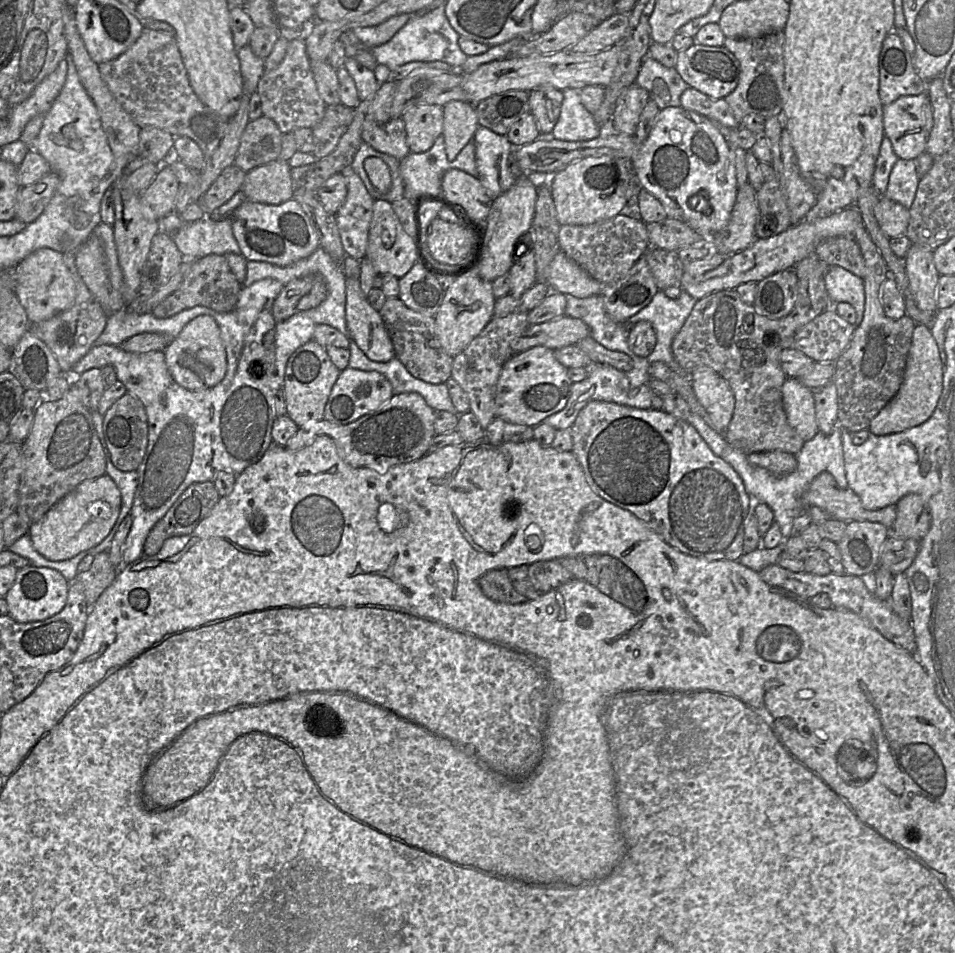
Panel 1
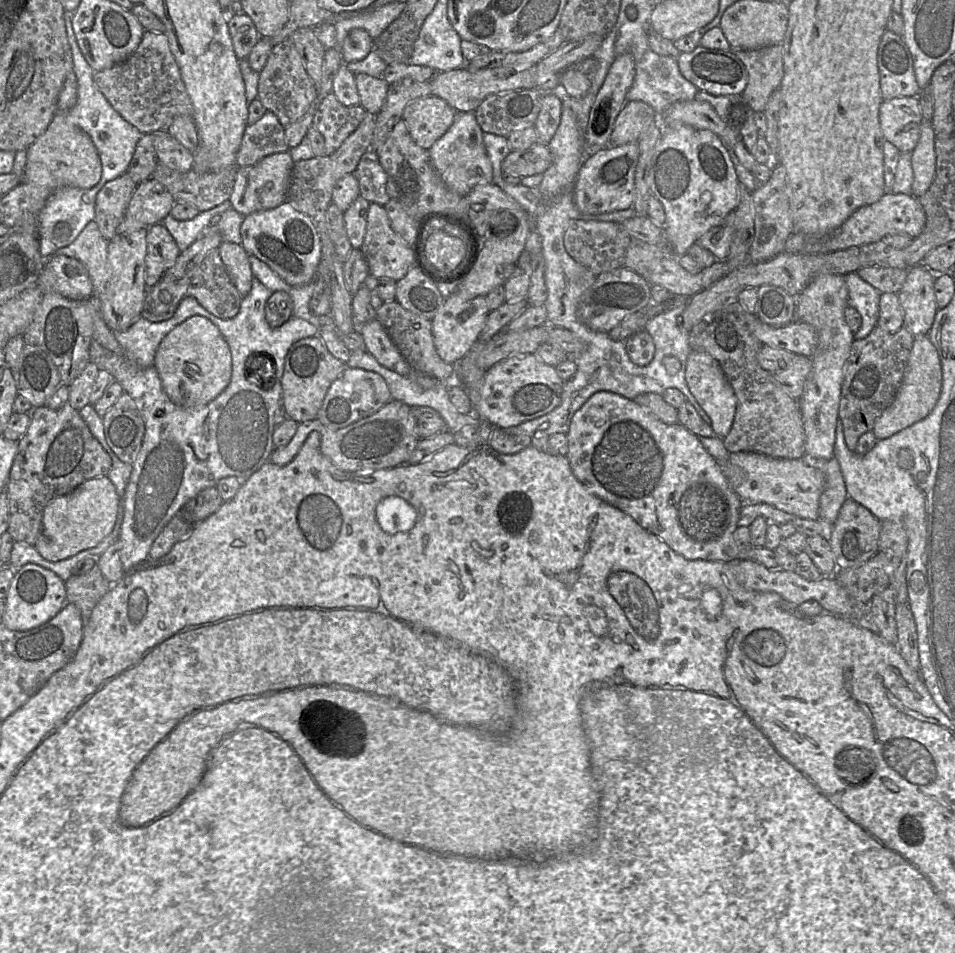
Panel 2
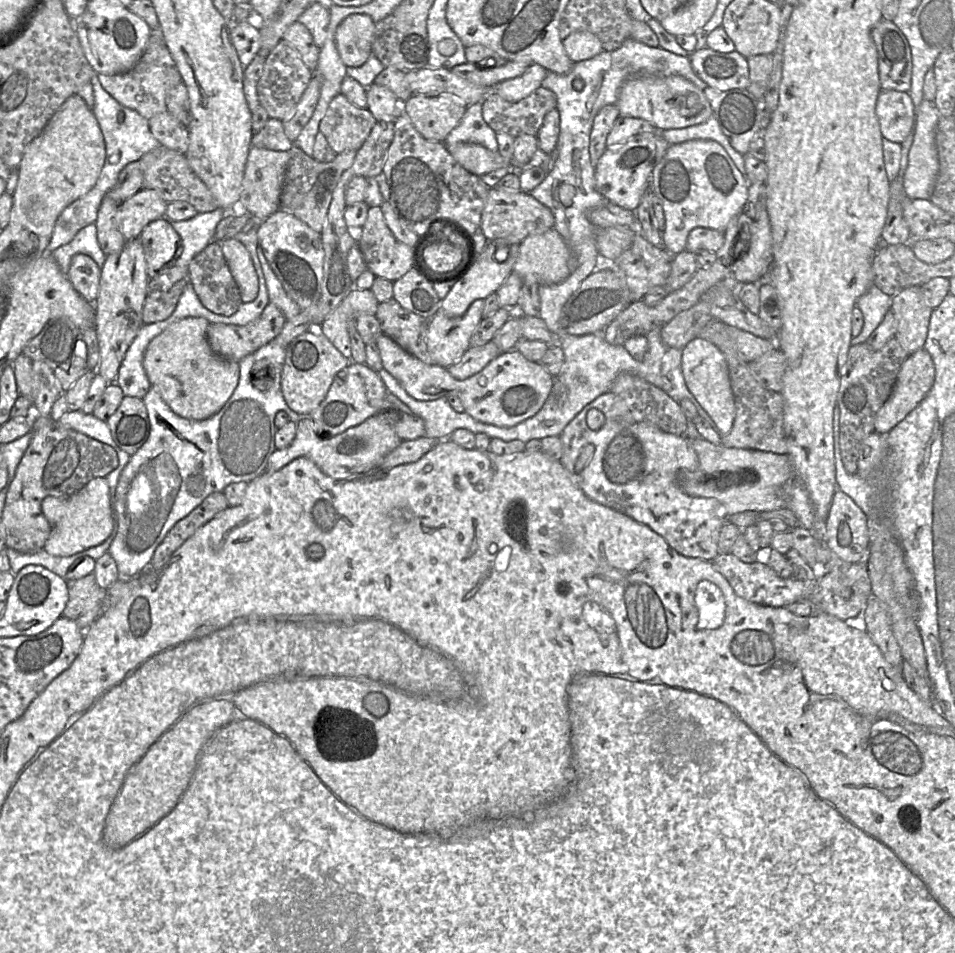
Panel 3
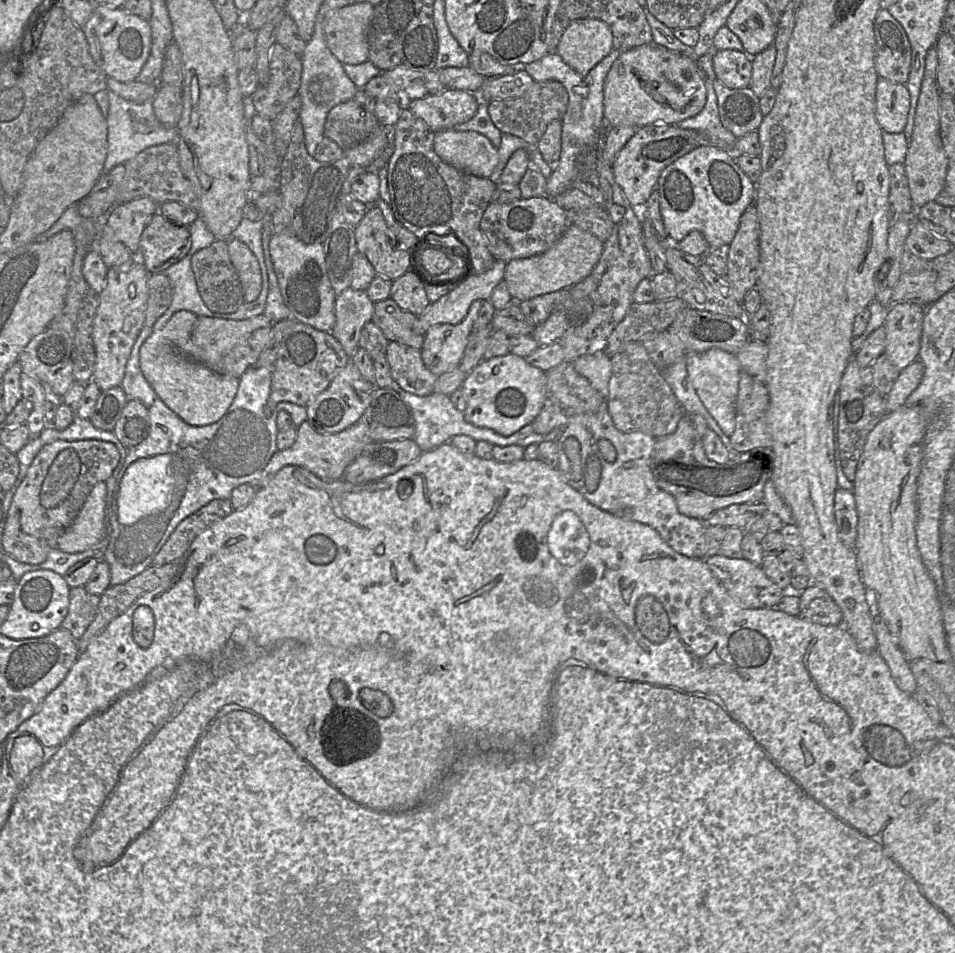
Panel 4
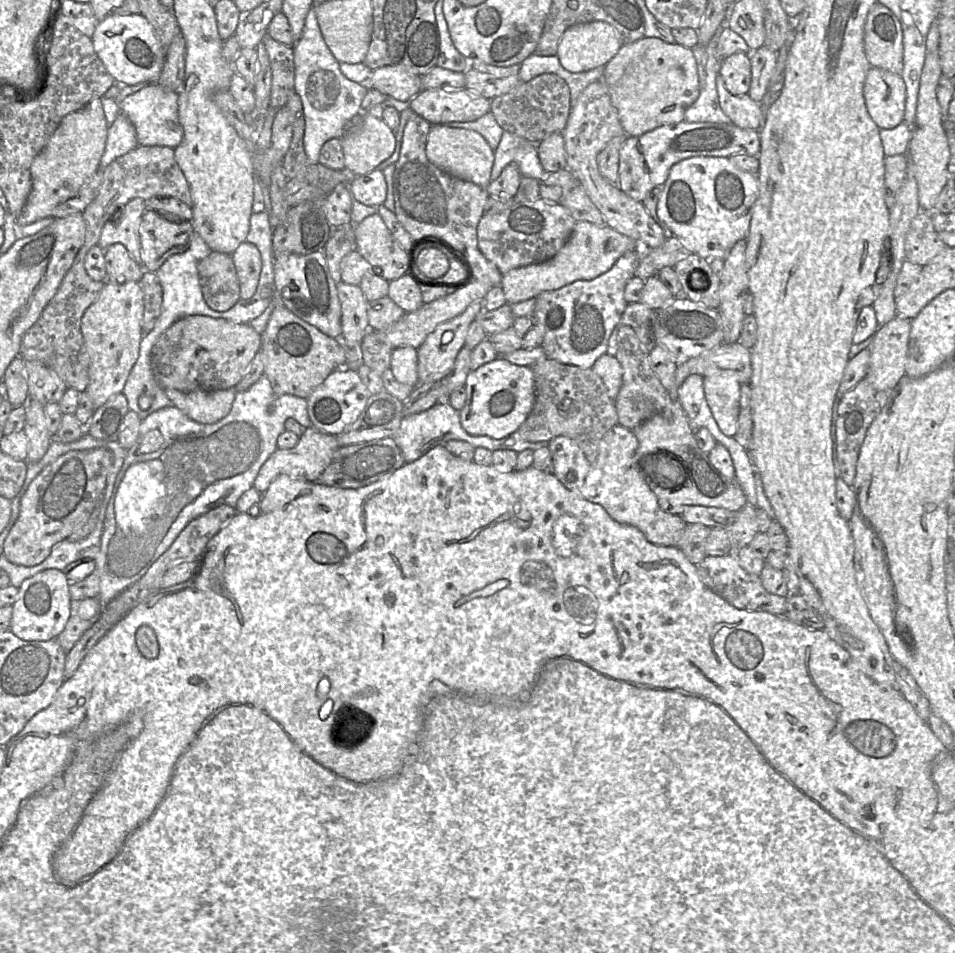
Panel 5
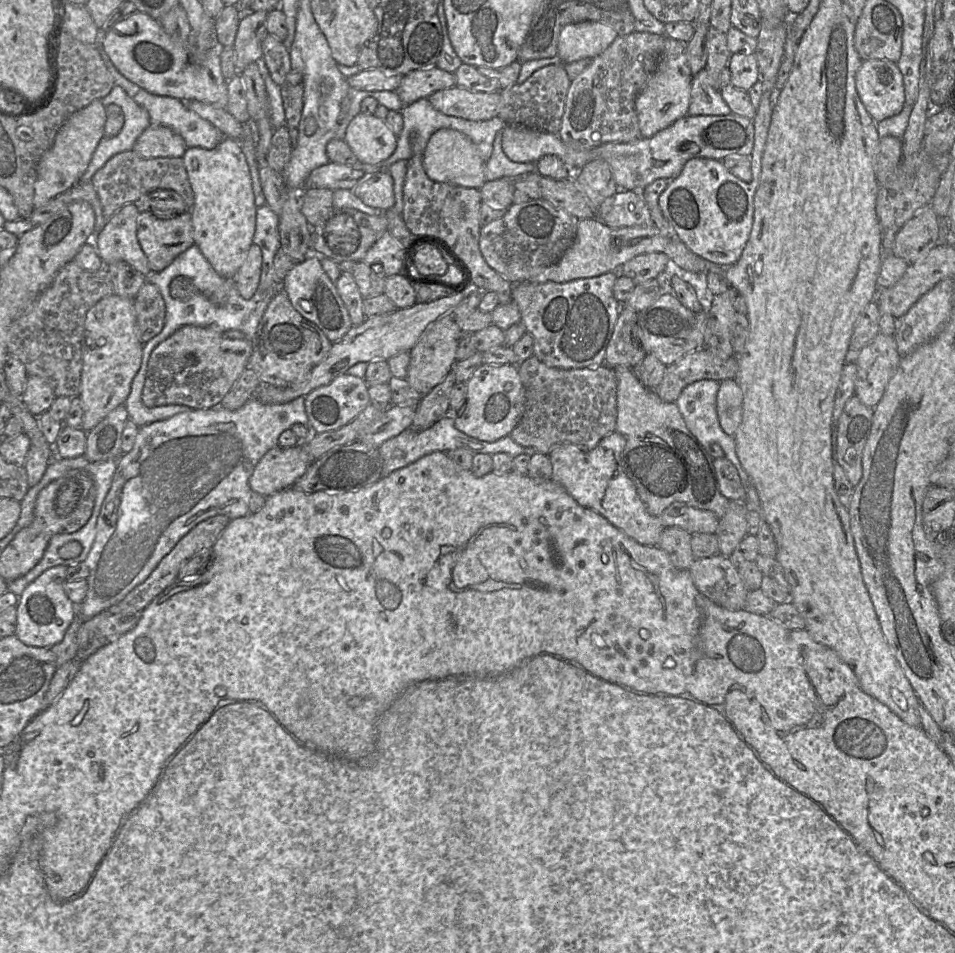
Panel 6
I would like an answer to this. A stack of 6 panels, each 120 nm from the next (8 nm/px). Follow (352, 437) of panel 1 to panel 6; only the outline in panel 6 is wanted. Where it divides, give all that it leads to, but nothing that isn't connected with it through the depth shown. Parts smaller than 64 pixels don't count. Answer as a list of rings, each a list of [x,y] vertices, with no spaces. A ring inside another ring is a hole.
[[[301,441],[297,445],[283,448],[279,445],[270,449],[257,463],[249,478],[249,486],[252,491],[264,497],[268,497],[280,490],[291,487],[313,463],[309,448],[306,442]]]

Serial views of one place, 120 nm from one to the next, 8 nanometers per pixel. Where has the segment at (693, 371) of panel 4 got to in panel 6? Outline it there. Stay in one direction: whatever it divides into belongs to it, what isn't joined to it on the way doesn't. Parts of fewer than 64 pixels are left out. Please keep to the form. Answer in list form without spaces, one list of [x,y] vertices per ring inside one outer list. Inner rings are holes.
[[[735,379],[720,381],[716,409],[723,431],[734,437],[742,420],[743,393]]]

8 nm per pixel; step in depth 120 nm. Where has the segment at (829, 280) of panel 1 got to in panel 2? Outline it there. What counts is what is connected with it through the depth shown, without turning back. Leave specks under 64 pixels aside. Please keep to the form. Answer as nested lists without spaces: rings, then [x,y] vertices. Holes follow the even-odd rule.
[[[857,273],[844,275],[848,288],[848,306],[855,308],[861,316],[861,326],[854,334],[854,340],[866,338],[876,326],[879,318],[880,294]]]

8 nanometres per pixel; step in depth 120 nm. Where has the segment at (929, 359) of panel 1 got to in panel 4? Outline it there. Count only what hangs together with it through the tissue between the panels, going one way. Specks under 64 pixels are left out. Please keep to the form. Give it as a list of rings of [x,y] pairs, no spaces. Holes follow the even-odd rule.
[[[917,359],[900,371],[889,392],[886,410],[894,412],[907,403],[908,397],[918,387],[924,375],[924,365]]]

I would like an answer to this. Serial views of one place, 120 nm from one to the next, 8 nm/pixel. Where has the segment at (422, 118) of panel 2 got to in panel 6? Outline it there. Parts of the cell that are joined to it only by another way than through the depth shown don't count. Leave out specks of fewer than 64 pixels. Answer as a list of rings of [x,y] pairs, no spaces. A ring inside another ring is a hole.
[[[454,86],[439,90],[428,97],[431,105],[439,112],[472,121],[485,121],[498,117],[500,91],[472,92]]]

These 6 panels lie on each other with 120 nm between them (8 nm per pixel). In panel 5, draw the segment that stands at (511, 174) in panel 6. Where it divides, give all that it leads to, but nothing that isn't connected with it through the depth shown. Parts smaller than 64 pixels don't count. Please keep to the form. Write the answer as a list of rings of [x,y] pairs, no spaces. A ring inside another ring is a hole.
[[[504,131],[494,152],[491,177],[499,177],[510,163],[516,163],[522,177],[540,180],[546,171],[543,169],[537,152],[538,143],[531,143],[515,134]]]

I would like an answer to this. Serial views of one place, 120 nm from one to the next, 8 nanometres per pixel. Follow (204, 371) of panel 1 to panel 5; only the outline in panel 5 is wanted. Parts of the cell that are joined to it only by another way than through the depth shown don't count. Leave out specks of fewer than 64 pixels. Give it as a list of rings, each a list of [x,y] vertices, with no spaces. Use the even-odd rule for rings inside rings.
[[[165,389],[172,405],[190,419],[201,424],[214,424],[227,416],[232,408],[235,389],[184,393],[176,389]]]

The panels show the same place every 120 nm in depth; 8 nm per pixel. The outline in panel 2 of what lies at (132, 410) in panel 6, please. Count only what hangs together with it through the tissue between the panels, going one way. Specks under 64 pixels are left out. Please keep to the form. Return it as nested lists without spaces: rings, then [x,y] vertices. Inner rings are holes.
[[[139,317],[126,331],[113,331],[114,337],[123,348],[123,355],[142,368],[154,366],[156,351],[164,337],[176,326],[168,325],[167,320],[150,322]]]

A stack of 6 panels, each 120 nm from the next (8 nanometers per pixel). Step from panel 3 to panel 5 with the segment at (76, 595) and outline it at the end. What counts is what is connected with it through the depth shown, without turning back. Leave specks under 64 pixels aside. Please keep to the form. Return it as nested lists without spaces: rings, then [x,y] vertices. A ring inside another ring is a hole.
[[[71,599],[70,617],[64,630],[57,636],[57,641],[65,652],[69,652],[83,633],[99,619],[103,605],[99,599]]]

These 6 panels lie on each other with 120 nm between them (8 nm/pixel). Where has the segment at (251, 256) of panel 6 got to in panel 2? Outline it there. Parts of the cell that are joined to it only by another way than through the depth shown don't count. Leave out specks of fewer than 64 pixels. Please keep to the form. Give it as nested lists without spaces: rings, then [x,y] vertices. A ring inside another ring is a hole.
[[[222,242],[218,251],[240,296],[242,298],[247,296],[251,290],[253,280],[249,254],[242,244],[232,242]]]

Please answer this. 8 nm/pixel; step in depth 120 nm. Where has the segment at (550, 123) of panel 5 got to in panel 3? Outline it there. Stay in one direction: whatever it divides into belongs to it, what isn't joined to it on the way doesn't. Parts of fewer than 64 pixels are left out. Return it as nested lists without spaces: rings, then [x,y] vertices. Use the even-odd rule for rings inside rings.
[[[540,86],[528,97],[514,103],[489,93],[482,100],[482,116],[495,133],[515,138],[524,134],[536,136],[545,115],[556,106],[555,93]]]

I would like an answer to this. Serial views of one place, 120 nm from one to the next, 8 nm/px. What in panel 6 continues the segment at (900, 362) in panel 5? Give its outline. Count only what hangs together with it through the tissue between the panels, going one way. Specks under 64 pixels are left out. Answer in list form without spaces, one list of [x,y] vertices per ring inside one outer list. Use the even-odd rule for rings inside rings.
[[[878,333],[860,350],[854,394],[863,404],[874,408],[879,403],[900,360],[894,335]]]

